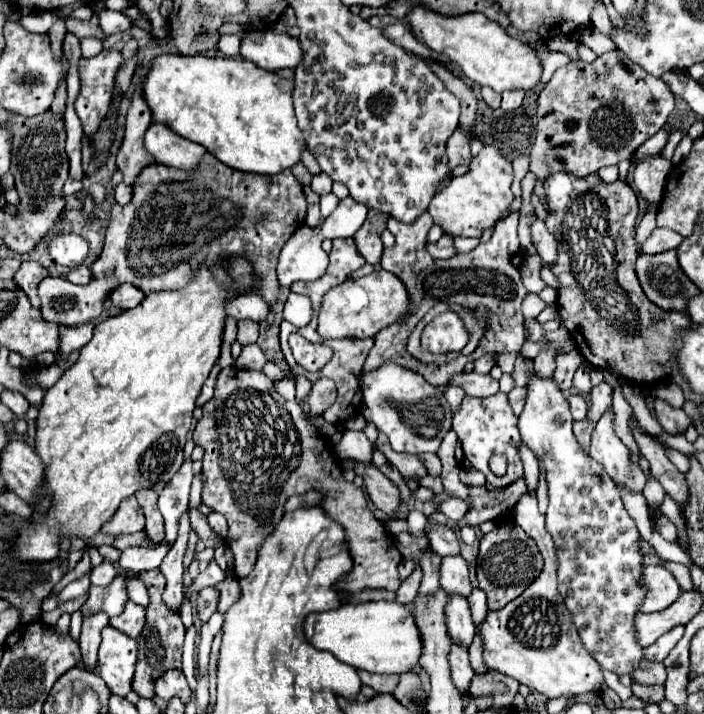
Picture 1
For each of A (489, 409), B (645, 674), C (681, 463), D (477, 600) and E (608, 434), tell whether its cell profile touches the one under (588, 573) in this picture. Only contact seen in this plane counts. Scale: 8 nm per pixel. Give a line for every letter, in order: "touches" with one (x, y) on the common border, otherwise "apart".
A: touches (518, 429)
B: touches (637, 666)
C: apart
D: apart
E: touches (603, 469)

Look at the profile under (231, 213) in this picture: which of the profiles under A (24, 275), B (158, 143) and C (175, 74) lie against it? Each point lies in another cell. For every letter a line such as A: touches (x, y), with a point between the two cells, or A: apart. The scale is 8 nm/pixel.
A: touches (37, 292)
B: touches (179, 168)
C: touches (240, 169)

